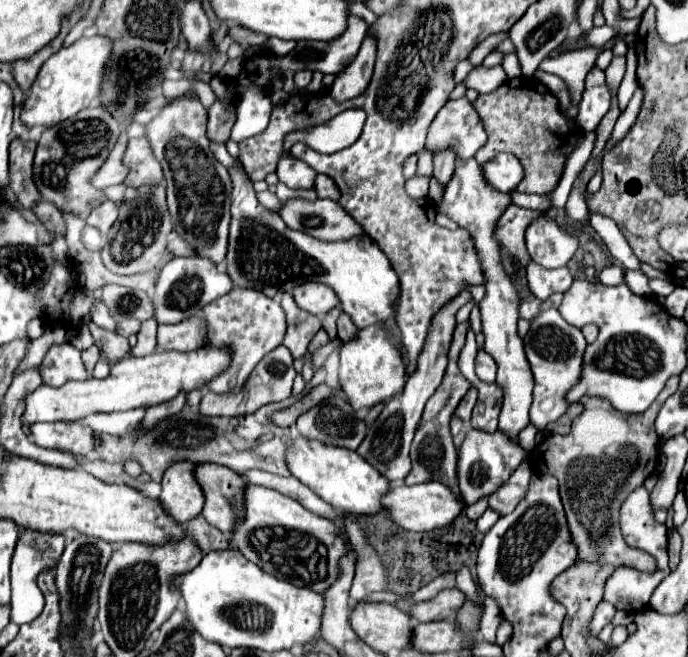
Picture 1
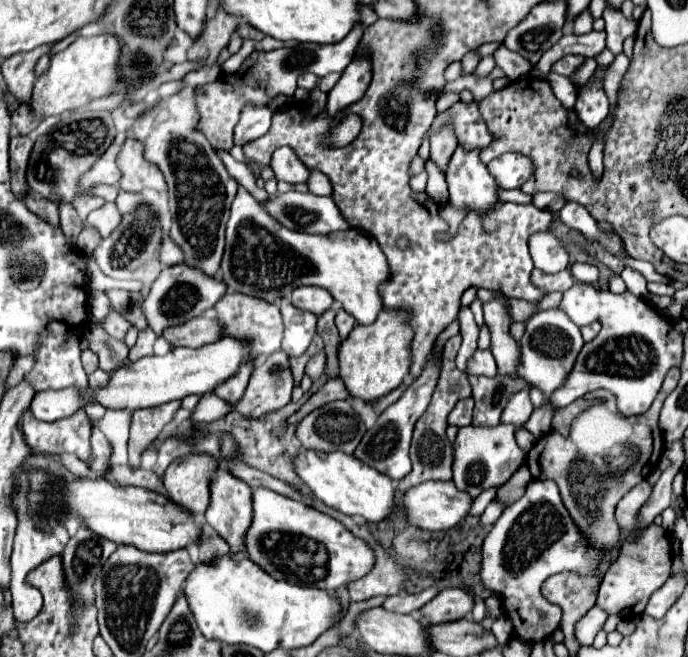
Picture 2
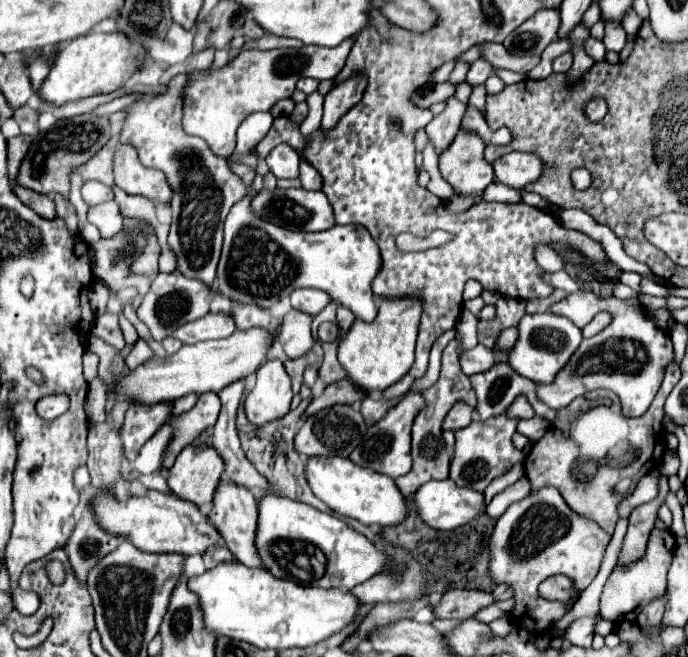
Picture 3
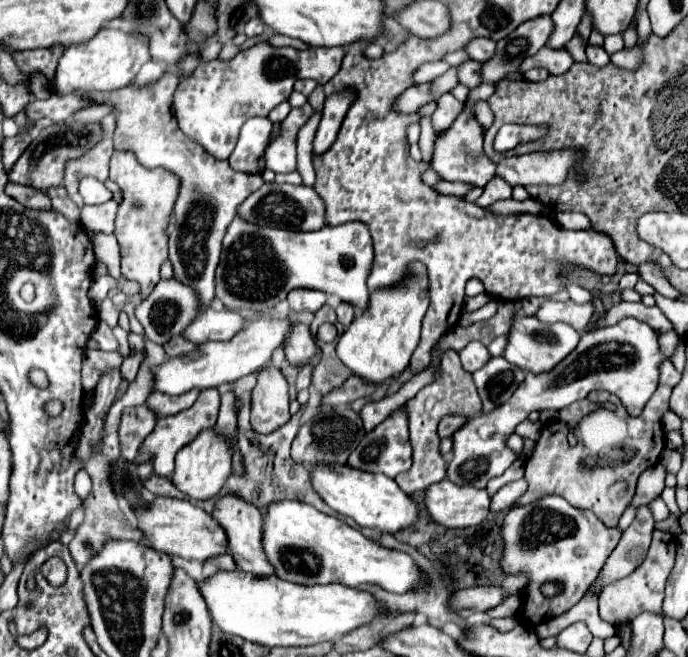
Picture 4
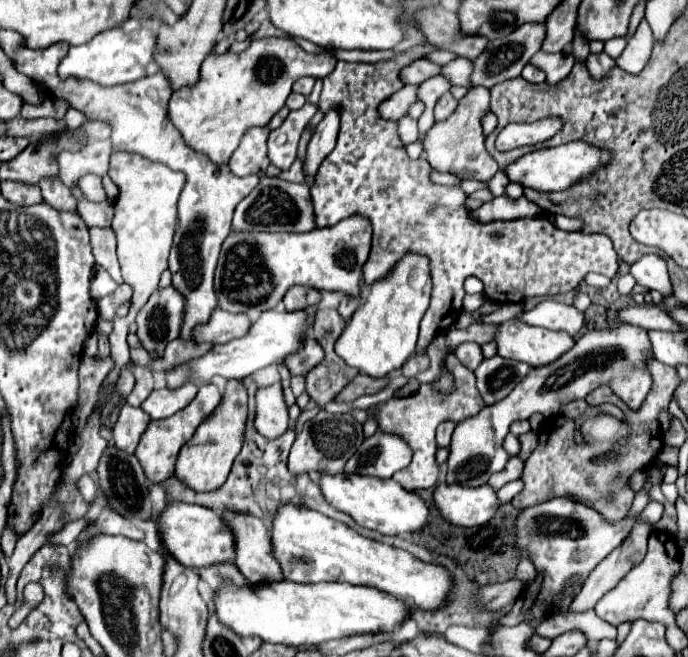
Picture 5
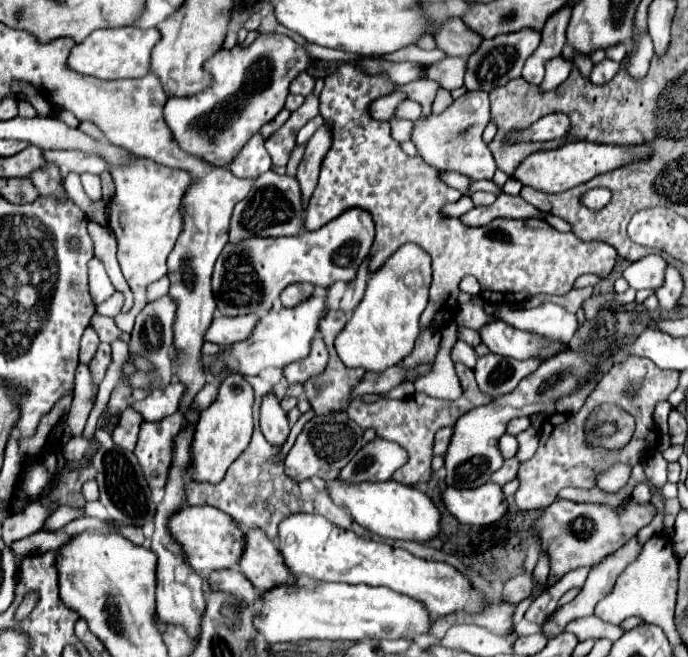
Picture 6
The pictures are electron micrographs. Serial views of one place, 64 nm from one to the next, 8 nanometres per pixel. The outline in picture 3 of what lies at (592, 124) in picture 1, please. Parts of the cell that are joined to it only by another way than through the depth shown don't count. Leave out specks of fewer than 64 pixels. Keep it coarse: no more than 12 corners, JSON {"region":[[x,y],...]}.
{"region":[[592,100],[586,114],[592,122],[606,116],[606,102]]}

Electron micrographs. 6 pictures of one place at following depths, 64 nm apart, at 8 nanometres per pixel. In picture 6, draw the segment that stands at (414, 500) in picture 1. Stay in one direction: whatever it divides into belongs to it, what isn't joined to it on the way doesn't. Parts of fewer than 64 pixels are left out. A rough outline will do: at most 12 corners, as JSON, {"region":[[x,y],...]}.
{"region":[[502,486],[442,492],[446,508],[468,526],[508,514]]}

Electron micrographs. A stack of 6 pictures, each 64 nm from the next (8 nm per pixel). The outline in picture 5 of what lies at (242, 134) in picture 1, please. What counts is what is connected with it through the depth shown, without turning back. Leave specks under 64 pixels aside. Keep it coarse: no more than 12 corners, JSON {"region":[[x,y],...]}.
{"region":[[250,128],[230,158],[236,176],[264,176],[270,130]]}

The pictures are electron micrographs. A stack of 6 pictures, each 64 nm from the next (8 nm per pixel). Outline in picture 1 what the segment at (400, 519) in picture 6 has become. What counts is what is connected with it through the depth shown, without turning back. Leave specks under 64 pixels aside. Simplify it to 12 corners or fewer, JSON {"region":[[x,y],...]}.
{"region":[[298,438],[288,470],[350,514],[376,516],[390,482],[352,450]]}

